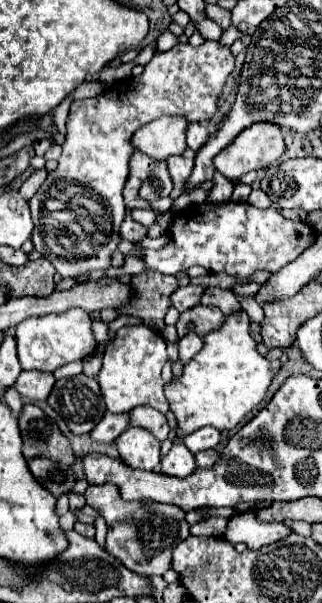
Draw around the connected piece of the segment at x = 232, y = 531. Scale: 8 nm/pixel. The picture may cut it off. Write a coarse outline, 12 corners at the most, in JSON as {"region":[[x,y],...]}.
{"region":[[254,513],[228,521],[224,537],[248,549],[276,543],[292,531]]}

